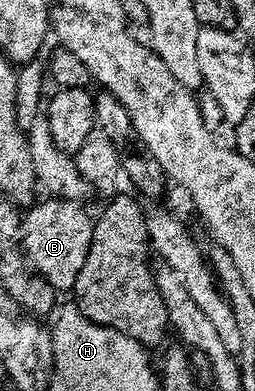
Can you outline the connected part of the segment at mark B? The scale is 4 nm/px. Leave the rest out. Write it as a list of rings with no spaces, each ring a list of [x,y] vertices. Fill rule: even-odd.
[[[49,199],[53,201],[45,201],[34,204],[31,212],[37,216],[37,221],[28,222],[27,232],[23,237],[23,256],[30,266],[36,272],[40,273],[45,280],[53,284],[53,288],[58,291],[69,291],[73,288],[73,279],[75,271],[83,267],[83,263],[89,254],[91,247],[91,239],[93,238],[94,218],[88,217],[83,210],[80,209],[78,202],[73,199]]]

